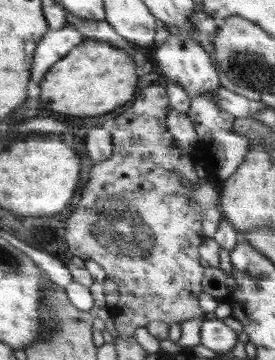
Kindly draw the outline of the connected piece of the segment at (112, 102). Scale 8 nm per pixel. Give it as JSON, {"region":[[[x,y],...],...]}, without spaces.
{"region":[[[85,39],[46,72],[46,78],[40,82],[40,102],[48,110],[62,114],[84,116],[86,110],[86,116],[99,116],[132,100],[136,86],[140,86],[136,60],[126,49],[104,41]]]}

